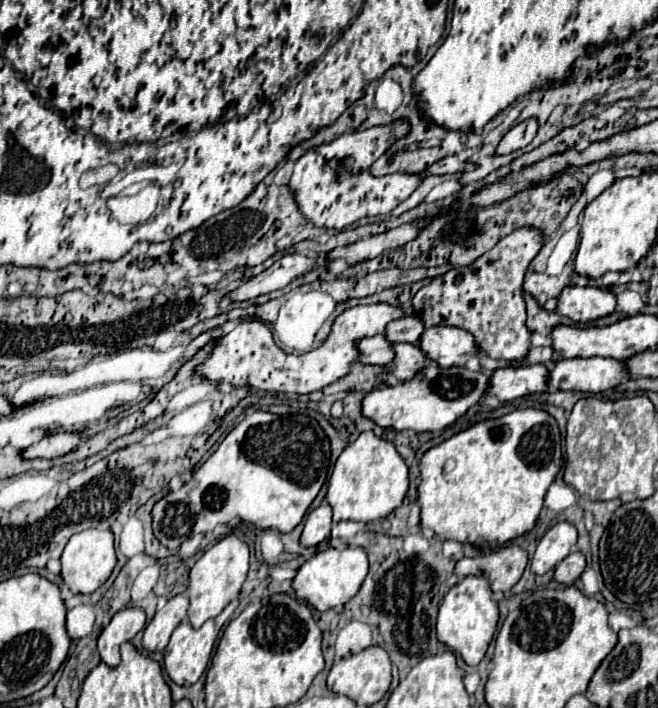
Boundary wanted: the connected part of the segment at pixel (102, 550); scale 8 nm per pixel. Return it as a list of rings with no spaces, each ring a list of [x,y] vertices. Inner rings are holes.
[[[89,529],[73,535],[65,545],[61,555],[61,577],[69,585],[73,593],[93,593],[99,589],[111,575],[115,567],[115,549],[113,549],[113,533],[109,529]]]

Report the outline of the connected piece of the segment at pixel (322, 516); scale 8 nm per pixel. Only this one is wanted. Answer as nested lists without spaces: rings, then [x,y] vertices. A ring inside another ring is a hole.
[[[323,501],[317,509],[313,509],[307,519],[301,533],[301,545],[303,547],[315,547],[321,541],[329,539],[332,529],[332,508],[327,501]]]

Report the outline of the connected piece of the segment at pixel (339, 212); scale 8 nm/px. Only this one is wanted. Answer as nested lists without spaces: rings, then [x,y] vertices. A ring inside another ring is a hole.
[[[399,117],[387,125],[377,125],[365,131],[345,133],[337,141],[315,147],[307,155],[303,155],[295,163],[295,171],[289,181],[289,185],[293,187],[297,195],[297,205],[301,207],[303,215],[317,227],[331,227],[331,229],[341,231],[361,217],[393,211],[429,175],[461,173],[461,171],[473,171],[477,167],[477,163],[473,161],[461,161],[457,155],[449,155],[449,157],[435,161],[431,167],[421,171],[421,175],[419,173],[395,173],[395,175],[385,175],[385,177],[373,177],[369,173],[371,161],[379,159],[395,141],[409,135],[409,129],[411,125],[407,123],[407,119]]]

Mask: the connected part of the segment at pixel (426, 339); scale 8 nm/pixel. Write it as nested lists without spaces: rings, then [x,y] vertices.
[[[429,327],[417,341],[423,355],[439,367],[463,365],[469,357],[477,355],[477,345],[469,331],[459,327]]]

